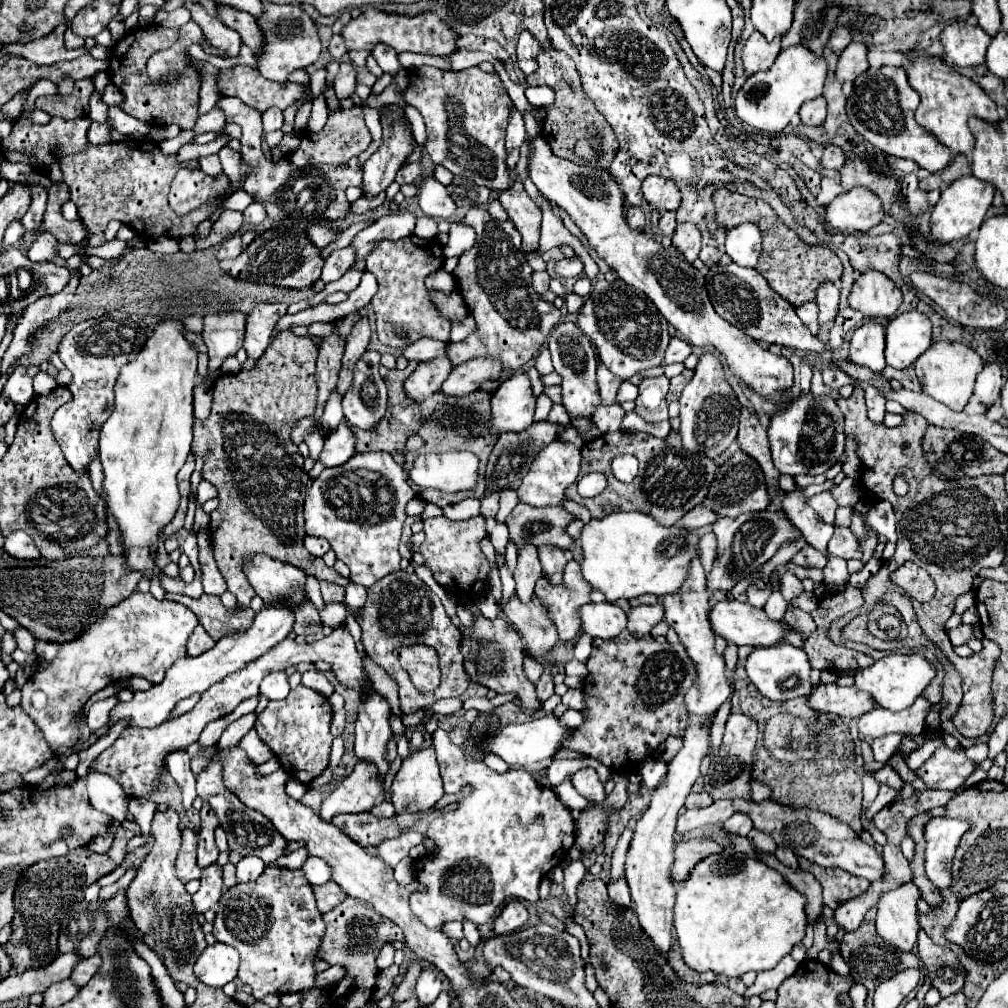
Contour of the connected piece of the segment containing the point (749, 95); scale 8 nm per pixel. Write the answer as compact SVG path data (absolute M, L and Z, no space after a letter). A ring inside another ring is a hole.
M793 45L781 51L767 71L755 73L745 81L745 85L735 95L735 113L741 121L749 123L751 127L763 133L779 135L789 125L791 117L799 113L805 101L811 101L821 95L825 75L827 63L823 57L813 55L809 49Z

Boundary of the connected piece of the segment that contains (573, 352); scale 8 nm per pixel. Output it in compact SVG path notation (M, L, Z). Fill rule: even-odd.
M559 323L549 337L549 351L553 357L555 371L563 377L561 389L563 389L563 407L567 409L571 419L577 417L593 417L595 409L601 405L601 395L597 387L597 375L595 375L595 355L589 343L589 337L579 331L575 323Z

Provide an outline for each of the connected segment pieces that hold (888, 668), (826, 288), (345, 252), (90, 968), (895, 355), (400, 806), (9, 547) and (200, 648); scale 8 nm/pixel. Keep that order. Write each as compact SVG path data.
M913 653L913 655L887 655L879 661L875 661L871 667L859 669L853 687L867 691L873 701L889 711L901 711L909 707L925 689L925 685L935 677L935 669L925 661L925 657Z
M823 283L817 289L815 303L819 307L819 323L829 323L837 315L837 305L839 305L839 289L833 283Z
M345 247L345 249L339 249L339 251L333 251L329 255L329 259L325 261L323 265L323 273L321 273L321 279L325 283L329 281L337 281L343 277L343 273L355 263L355 249L353 247Z
M99 955L81 959L81 961L73 967L73 973L71 973L69 979L71 979L77 987L83 987L83 985L87 985L87 981L93 977L93 973L99 969L99 965L101 965L101 957L99 957Z
M919 311L897 315L885 331L885 359L893 369L909 367L931 345L931 323Z
M417 749L403 759L401 769L393 777L391 785L391 803L397 813L419 813L435 807L435 803L445 795L439 765L437 765L435 749Z
M15 531L5 539L5 551L15 557L15 559L37 559L39 551L35 547L35 543L31 541L31 537L27 537L27 533L23 531Z
M197 625L197 627L195 627L195 631L193 631L193 635L189 637L187 653L189 653L191 657L197 657L199 653L209 651L213 645L215 645L215 641L211 639L211 635L209 635L201 625Z

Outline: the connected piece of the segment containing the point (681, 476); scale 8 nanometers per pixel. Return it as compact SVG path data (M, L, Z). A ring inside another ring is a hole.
M615 431L615 433L599 435L597 439L585 443L583 461L581 461L581 477L583 473L603 471L609 479L607 489L601 495L593 497L589 503L589 499L583 499L581 495L577 495L577 487L573 483L565 491L565 497L569 501L585 505L591 511L591 517L601 517L603 513L611 513L611 511L641 511L653 517L659 525L671 527L679 521L679 517L683 517L683 513L687 513L687 509L693 509L705 499L707 489L713 481L715 469L717 469L715 461L707 461L707 457L695 457L693 453L683 453L679 433L677 433L677 447L669 447L665 439L657 439L649 433ZM625 453L631 453L639 459L639 473L631 483L623 483L615 479L611 471L613 457L625 455Z

